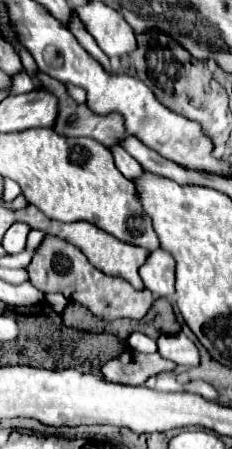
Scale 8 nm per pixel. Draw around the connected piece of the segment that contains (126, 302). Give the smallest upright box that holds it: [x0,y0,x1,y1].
[25,237,153,321]

